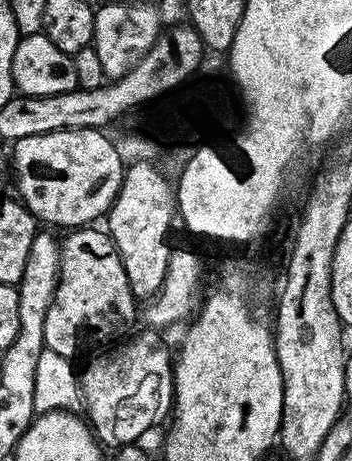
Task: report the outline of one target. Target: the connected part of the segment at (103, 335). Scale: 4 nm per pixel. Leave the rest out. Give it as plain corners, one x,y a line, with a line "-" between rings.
98,228
75,229
71,233
74,235
62,242
58,287
52,308
48,308
48,316
44,320
46,349
71,360
77,359
77,354
85,350
93,351
121,339
134,322
136,299
128,272
113,238
105,229
94,229

